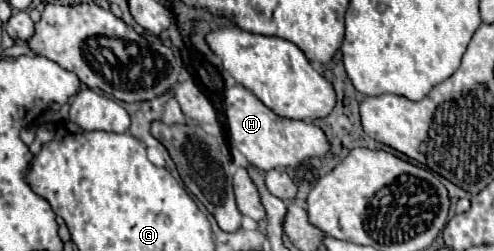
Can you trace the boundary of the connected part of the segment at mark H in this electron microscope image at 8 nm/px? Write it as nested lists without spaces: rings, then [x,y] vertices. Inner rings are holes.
[[[235,85],[225,91],[225,117],[229,143],[237,147],[253,167],[259,167],[263,171],[293,167],[303,163],[307,157],[321,157],[329,151],[325,133],[319,127],[315,127],[313,123],[279,117],[243,85]]]

